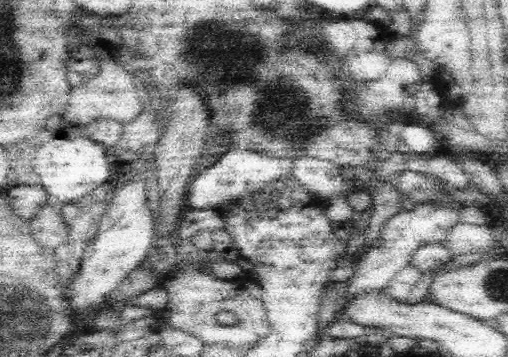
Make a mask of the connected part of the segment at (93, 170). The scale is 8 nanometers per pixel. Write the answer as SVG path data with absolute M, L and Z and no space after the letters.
M82 133L76 137L62 134L37 147L35 153L33 170L39 177L39 184L47 192L48 203L54 207L60 208L66 203L79 201L95 188L111 181L112 168L109 167L109 159L105 159L103 146Z

